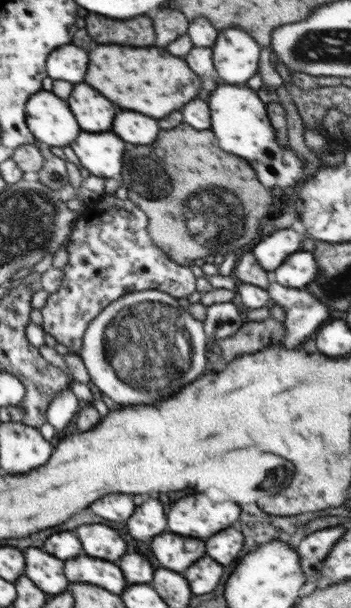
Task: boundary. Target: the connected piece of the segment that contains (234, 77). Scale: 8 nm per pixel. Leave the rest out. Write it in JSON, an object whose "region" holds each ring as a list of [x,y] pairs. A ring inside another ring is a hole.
{"region":[[[239,28],[219,32],[213,46],[215,68],[227,84],[243,84],[253,78],[258,73],[260,54],[259,44]]]}

